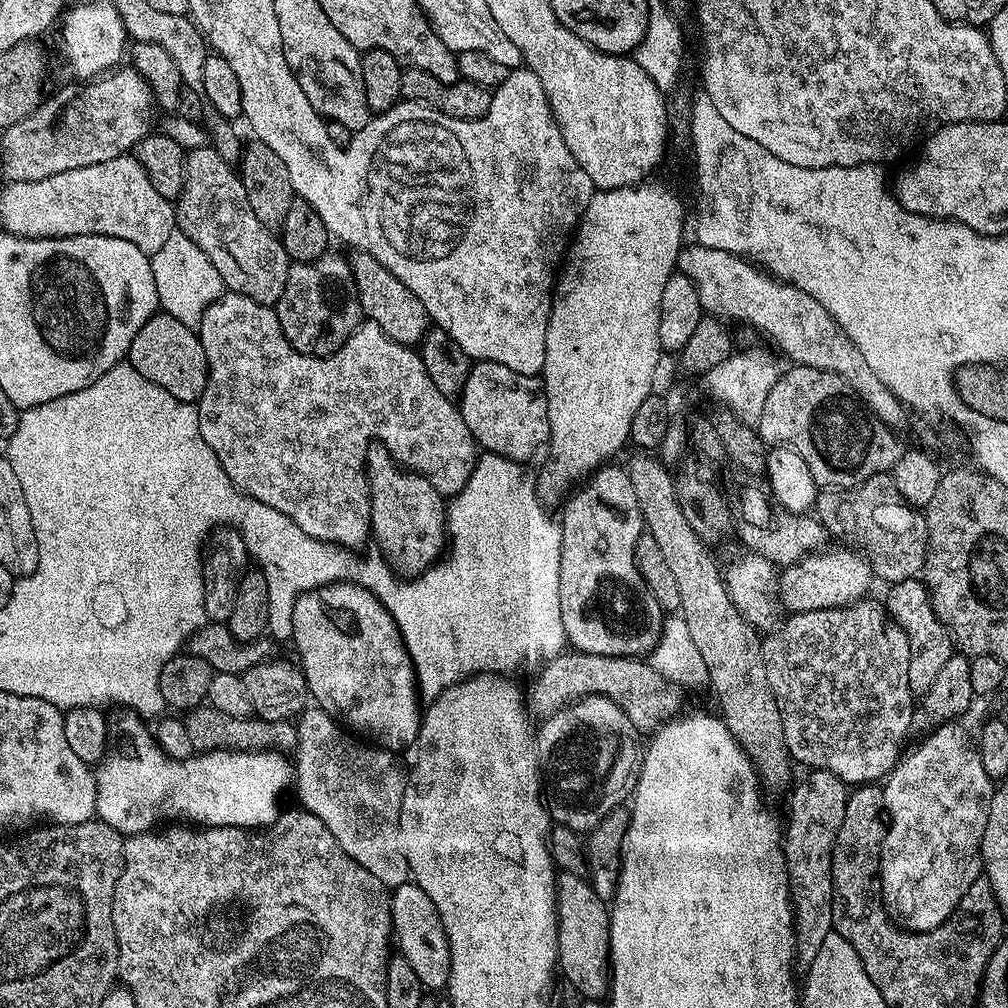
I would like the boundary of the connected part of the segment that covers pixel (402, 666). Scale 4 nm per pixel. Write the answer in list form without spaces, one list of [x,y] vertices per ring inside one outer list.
[[[355,582],[327,584],[313,592],[301,592],[292,611],[290,644],[300,655],[298,667],[304,673],[308,695],[315,707],[329,712],[345,729],[367,738],[375,747],[400,754],[403,748],[411,749],[415,745],[422,715],[416,672],[412,669],[412,660],[404,649],[404,640],[394,618],[373,592]]]

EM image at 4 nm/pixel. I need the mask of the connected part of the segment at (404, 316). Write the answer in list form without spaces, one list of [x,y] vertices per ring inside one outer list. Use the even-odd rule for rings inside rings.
[[[353,251],[350,256],[352,265],[352,279],[356,289],[356,296],[360,300],[361,313],[367,319],[373,320],[377,326],[394,342],[409,346],[419,345],[421,338],[430,327],[428,311],[422,306],[420,299],[411,292],[378,258],[365,252]]]

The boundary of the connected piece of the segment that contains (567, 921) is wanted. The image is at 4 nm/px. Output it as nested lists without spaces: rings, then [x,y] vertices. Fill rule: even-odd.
[[[560,872],[555,877],[555,936],[559,975],[564,975],[566,984],[584,1000],[603,1001],[610,992],[610,961],[608,959],[608,914],[609,905],[598,894],[584,876]]]

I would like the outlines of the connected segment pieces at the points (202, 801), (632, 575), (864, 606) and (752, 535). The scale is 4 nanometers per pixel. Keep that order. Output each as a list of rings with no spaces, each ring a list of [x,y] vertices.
[[[135,712],[117,713],[108,726],[108,751],[94,775],[96,816],[106,826],[114,826],[121,836],[151,832],[165,822],[263,830],[280,815],[280,795],[294,780],[293,761],[286,760],[283,751],[233,752],[230,748],[217,748],[214,752],[175,760],[164,753],[153,729],[147,728],[144,725],[147,723]]]
[[[609,462],[597,468],[567,497],[567,500],[564,517],[559,517],[558,520],[562,534],[558,598],[565,641],[575,651],[586,654],[636,658],[641,654],[650,653],[660,638],[662,609],[652,599],[640,572],[636,569],[636,543],[640,533],[645,531],[645,526],[627,467],[620,465],[619,468],[616,462]]]
[[[865,598],[857,600],[854,604],[849,604],[847,608],[823,608],[809,612],[793,612],[779,627],[769,631],[763,637],[760,653],[762,654],[762,662],[766,666],[766,682],[770,682],[770,690],[774,694],[782,718],[782,730],[789,757],[797,765],[808,764],[804,766],[812,770],[817,768],[826,770],[849,786],[883,781],[902,755],[900,743],[903,742],[904,735],[907,734],[908,727],[912,724],[912,700],[914,700],[914,693],[908,685],[910,642],[906,642],[904,631],[890,619],[885,605],[883,603],[875,604],[872,598]]]
[[[731,469],[728,471],[724,482],[722,480],[722,491],[727,497],[727,505],[734,525],[734,532],[740,535],[740,540],[749,552],[757,552],[762,558],[766,558],[774,565],[787,566],[795,564],[802,556],[809,552],[815,552],[825,547],[830,533],[815,515],[801,514],[799,512],[788,512],[777,506],[770,499],[769,493],[763,487],[751,488],[751,475],[741,470]]]

